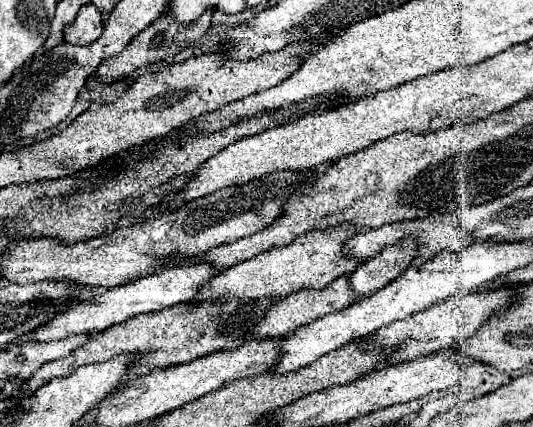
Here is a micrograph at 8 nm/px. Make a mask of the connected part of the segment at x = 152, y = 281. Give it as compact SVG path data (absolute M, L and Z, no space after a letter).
M199 262L199 264L171 266L157 274L143 276L139 280L131 280L127 284L109 288L101 296L93 296L85 302L79 302L69 312L63 312L61 316L57 316L57 320L51 320L49 324L45 324L45 328L37 328L37 332L29 334L27 340L61 340L61 338L77 334L77 332L101 332L113 324L125 322L137 314L157 312L161 308L167 308L167 306L173 306L179 302L189 302L189 300L197 298L197 292L201 292L201 284L207 284L219 272L221 270L217 270L211 262Z

